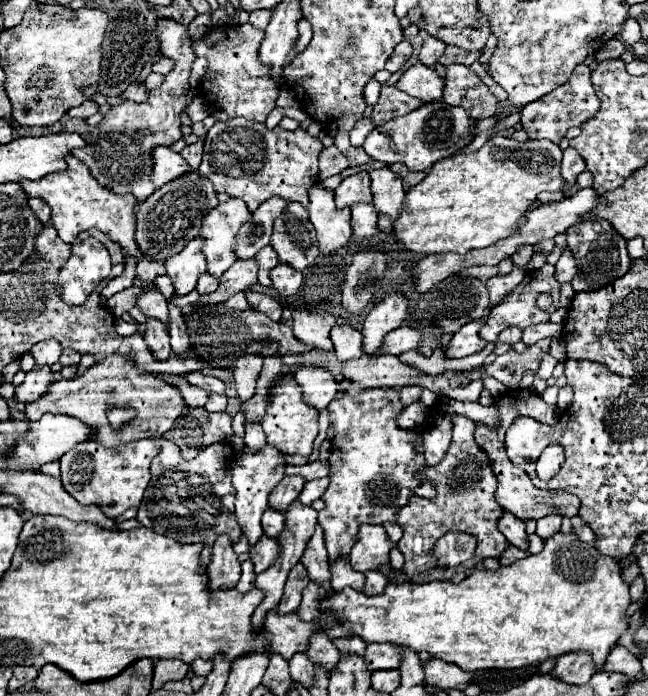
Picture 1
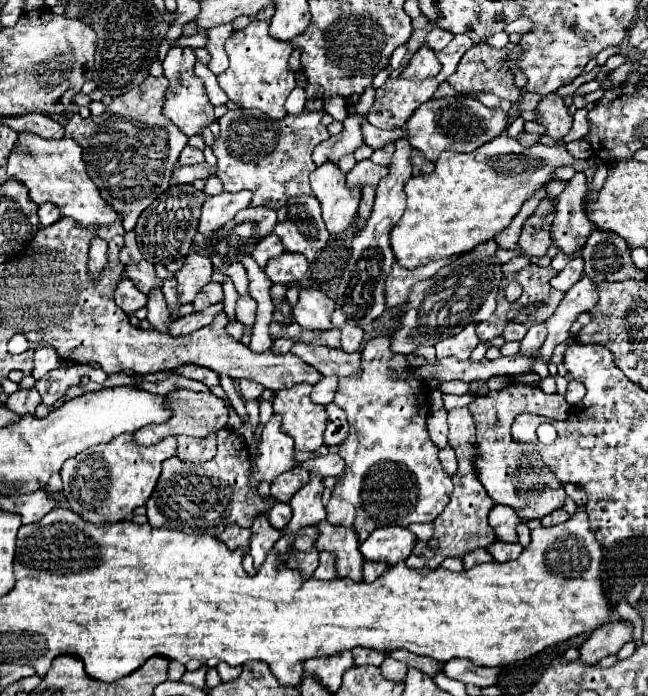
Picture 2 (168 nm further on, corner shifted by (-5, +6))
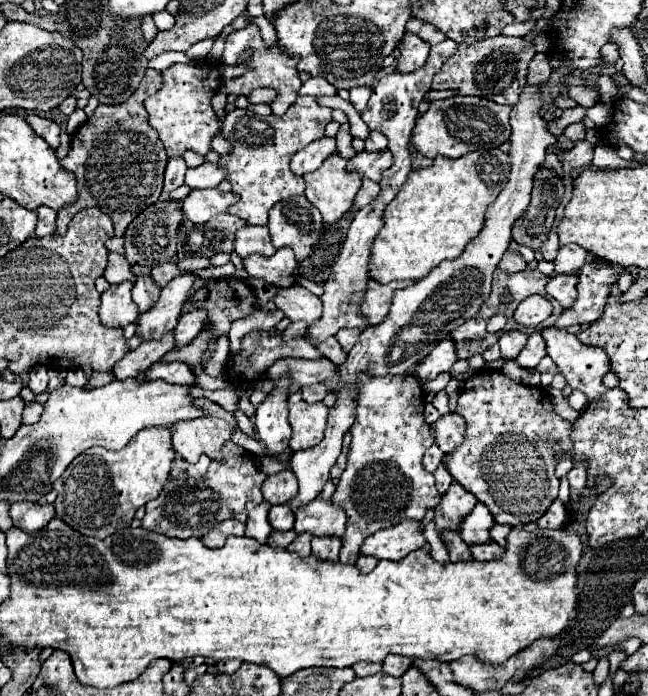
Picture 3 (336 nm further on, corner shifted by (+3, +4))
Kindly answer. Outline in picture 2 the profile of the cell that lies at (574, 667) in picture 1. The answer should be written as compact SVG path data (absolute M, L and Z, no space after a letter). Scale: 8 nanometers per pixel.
M622 620L610 622L606 626L596 628L588 640L580 646L580 660L588 666L598 664L608 654L618 654L618 650L632 640L632 624L624 624Z

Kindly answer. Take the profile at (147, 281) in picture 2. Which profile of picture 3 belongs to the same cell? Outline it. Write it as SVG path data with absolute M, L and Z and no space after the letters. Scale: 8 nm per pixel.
M108 252L108 264L106 264L102 276L110 284L120 284L124 280L130 280L130 282L136 280L136 276L130 272L130 264L126 262L126 258L116 254L116 252Z

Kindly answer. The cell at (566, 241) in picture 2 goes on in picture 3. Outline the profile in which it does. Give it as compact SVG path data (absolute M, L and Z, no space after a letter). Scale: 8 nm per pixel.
M564 246L558 250L558 256L554 260L556 272L560 274L578 274L588 258L588 252L578 246Z

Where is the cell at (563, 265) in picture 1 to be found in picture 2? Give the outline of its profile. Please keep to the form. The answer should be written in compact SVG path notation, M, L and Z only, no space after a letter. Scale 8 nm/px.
M576 256L576 258L572 258L572 260L568 262L568 266L566 266L562 272L558 272L558 276L554 276L554 278L550 280L550 284L552 284L554 288L566 292L568 288L572 288L572 286L582 278L582 270L584 270L584 260L582 260L580 256Z

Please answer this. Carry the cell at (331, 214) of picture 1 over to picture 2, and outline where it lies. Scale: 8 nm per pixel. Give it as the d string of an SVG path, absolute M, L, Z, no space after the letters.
M332 162L322 164L310 174L312 194L322 206L322 218L332 236L340 236L358 212L360 188L346 188L344 174Z

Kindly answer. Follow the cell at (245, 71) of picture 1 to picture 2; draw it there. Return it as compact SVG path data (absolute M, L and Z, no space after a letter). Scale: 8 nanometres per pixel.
M254 18L244 30L232 32L232 36L226 40L226 54L230 58L230 66L226 72L218 74L218 84L236 106L258 108L270 118L280 120L286 116L284 102L288 94L296 88L296 76L288 68L290 52L290 42L274 40L268 34L268 22Z

